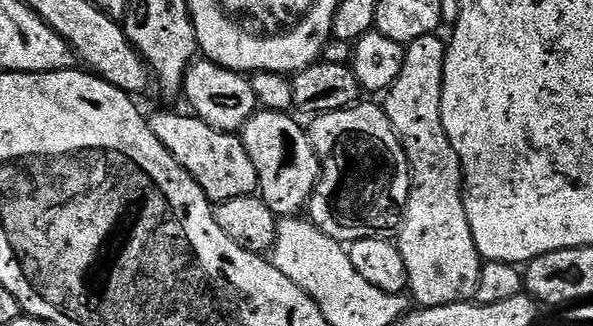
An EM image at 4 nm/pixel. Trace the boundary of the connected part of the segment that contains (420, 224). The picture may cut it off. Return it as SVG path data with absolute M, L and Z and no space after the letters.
M434 34L415 38L406 47L403 70L399 70L399 78L383 96L385 113L395 134L401 139L409 163L409 205L405 211L405 220L401 223L399 247L403 262L407 262L408 291L413 292L412 299L417 299L416 303L422 308L472 301L477 295L483 263L475 246L475 238L471 234L471 222L467 222L465 175L461 172L459 154L455 154L455 146L451 146L451 138L447 138L447 130L443 130L441 103L447 44L439 37L440 35Z

